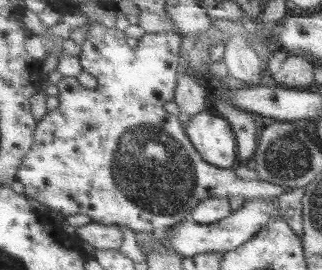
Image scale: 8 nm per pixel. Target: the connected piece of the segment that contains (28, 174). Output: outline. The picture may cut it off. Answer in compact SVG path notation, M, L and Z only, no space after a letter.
M100 22L91 24L89 35L85 41L84 52L80 56L86 72L91 73L94 77L98 78L100 87L98 89L88 89L80 83L80 78L73 78L65 76L59 83L60 89L60 106L53 112L48 113L39 123L39 129L36 131L35 145L30 155L25 158L22 168L20 168L17 180L25 186L25 194L29 194L34 200L38 200L47 207L61 211L66 217L68 215L89 215L92 221L102 223L102 225L127 225L134 232L136 231L154 231L161 232L174 227L174 225L181 224L182 222L191 219L193 211L201 204L201 201L210 198L232 198L241 196L247 201L270 201L270 199L282 198L289 189L271 183L264 179L256 179L256 181L245 181L238 177L235 168L221 168L213 163L206 161L205 157L197 151L189 132L187 131L186 121L182 121L181 117L168 113L166 111L166 103L168 101L176 101L178 91L178 77L184 70L185 62L181 55L182 45L184 43L184 36L180 32L158 32L146 33L139 42L137 48L133 49L128 45L128 41L124 33L117 28L110 28Z

